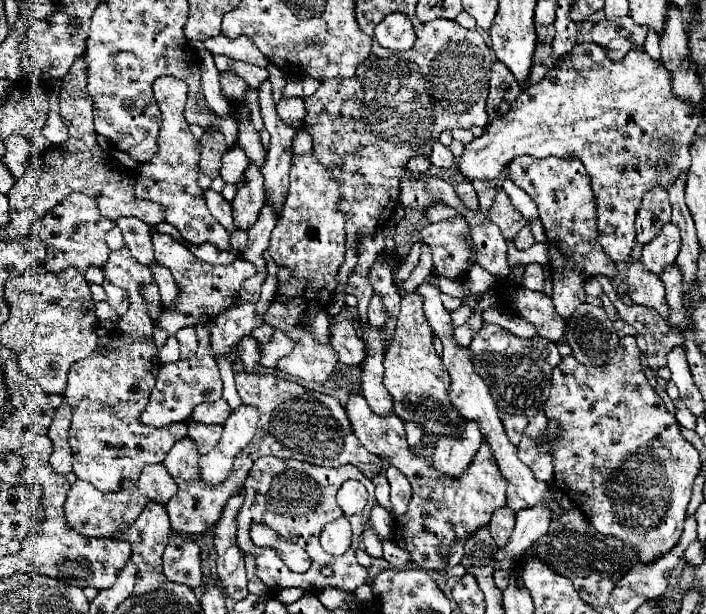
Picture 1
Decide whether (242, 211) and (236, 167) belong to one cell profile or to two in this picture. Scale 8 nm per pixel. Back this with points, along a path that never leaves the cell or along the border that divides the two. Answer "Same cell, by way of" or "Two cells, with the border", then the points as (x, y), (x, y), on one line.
Two cells, with the border (237, 187), (245, 180), (247, 167), (250, 167), (251, 163)

